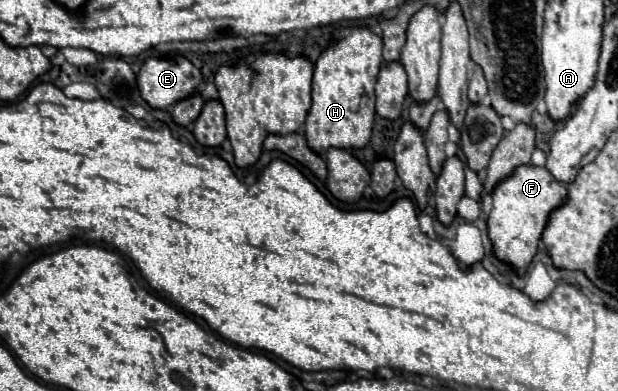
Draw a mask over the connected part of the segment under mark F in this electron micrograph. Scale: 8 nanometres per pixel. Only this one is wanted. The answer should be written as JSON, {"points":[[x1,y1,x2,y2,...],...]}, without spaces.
{"points":[[520,165,492,191,492,211,488,215,488,235,498,259,510,263,518,275,524,275,536,255,540,235,546,227,550,211,566,199,566,183,552,179,546,167]]}

